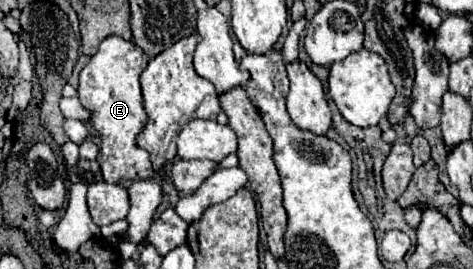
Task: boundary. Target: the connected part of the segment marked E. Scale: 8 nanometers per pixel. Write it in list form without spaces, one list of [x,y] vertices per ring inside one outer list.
[[[110,36],[100,44],[98,52],[80,72],[78,96],[82,106],[92,114],[92,128],[102,140],[98,164],[108,184],[118,184],[122,180],[146,180],[154,174],[146,150],[136,146],[136,138],[148,120],[140,90],[140,74],[146,70],[146,66],[148,58],[134,42]]]

